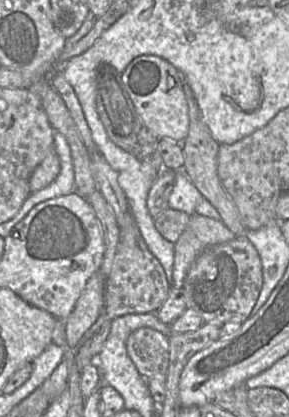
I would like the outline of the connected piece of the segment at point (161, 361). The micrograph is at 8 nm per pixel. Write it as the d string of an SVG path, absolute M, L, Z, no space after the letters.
M138 328L128 336L126 351L145 379L165 376L169 365L169 336L152 328Z

